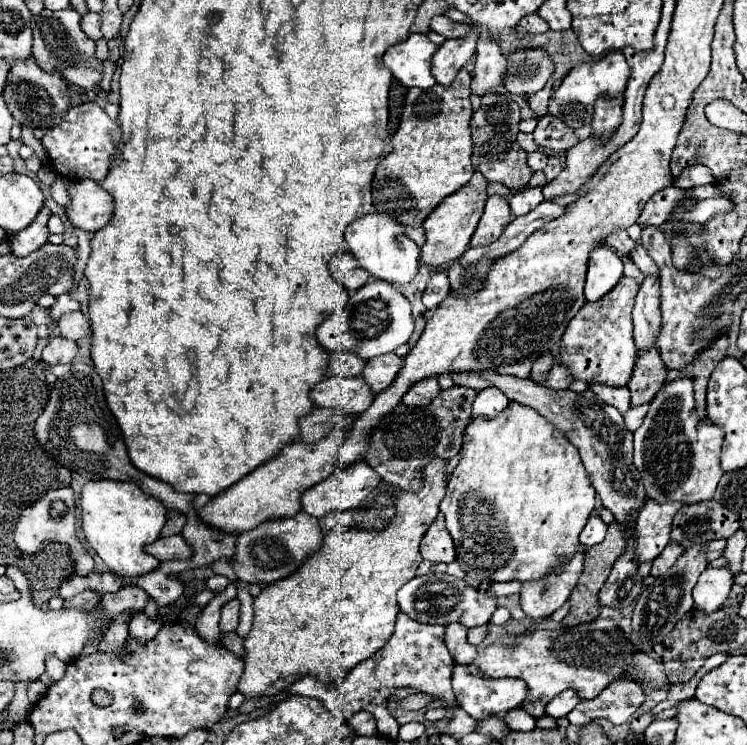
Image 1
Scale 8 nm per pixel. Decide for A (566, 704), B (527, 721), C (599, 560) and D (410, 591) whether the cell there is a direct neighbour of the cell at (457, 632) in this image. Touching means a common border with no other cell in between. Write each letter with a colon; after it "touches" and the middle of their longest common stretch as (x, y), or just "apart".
A: touches (559, 693)
B: touches (528, 713)
C: touches (579, 623)
D: touches (458, 623)

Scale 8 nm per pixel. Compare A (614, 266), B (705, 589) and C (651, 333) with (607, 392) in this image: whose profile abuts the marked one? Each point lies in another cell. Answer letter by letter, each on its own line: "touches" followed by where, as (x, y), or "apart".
A: apart
B: apart
C: apart

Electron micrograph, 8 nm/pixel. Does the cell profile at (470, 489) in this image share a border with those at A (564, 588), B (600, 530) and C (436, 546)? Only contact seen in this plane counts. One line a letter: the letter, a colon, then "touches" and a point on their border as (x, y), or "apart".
A: touches (553, 569)
B: touches (582, 530)
C: touches (450, 534)

